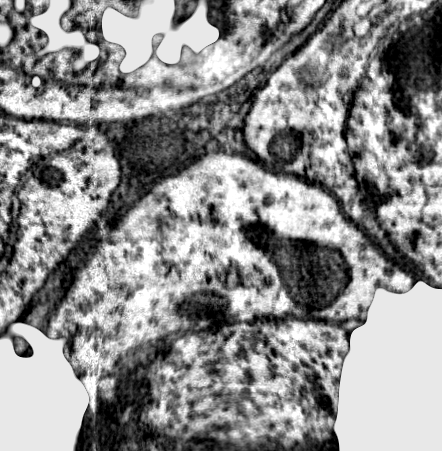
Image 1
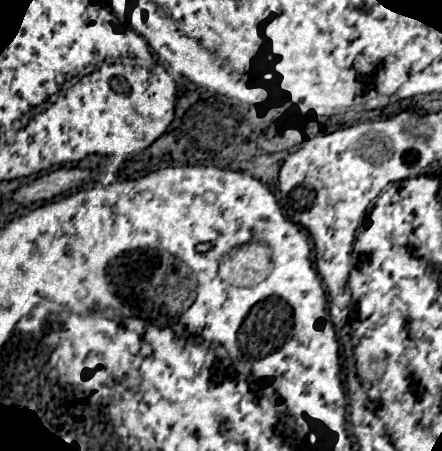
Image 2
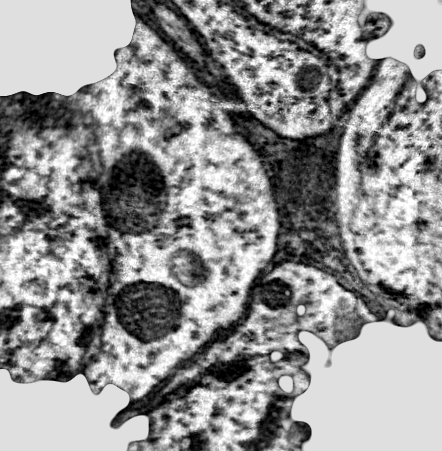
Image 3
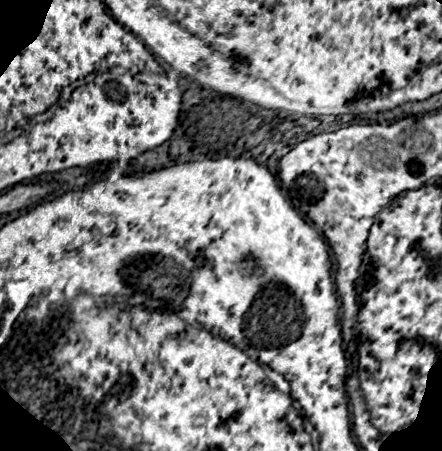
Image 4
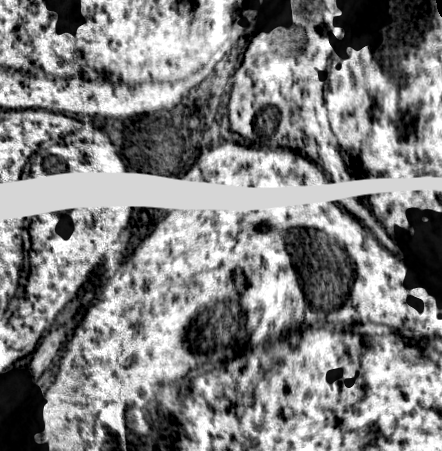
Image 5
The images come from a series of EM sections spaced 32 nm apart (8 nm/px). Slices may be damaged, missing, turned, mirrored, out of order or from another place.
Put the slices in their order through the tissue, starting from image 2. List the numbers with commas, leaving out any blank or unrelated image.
2, 3, 4, 5, 1

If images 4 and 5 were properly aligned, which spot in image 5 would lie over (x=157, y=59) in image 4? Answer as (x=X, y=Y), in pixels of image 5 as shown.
(x=64, y=114)

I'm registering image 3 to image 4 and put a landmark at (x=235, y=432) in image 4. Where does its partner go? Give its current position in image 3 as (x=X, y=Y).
(x=36, y=328)

